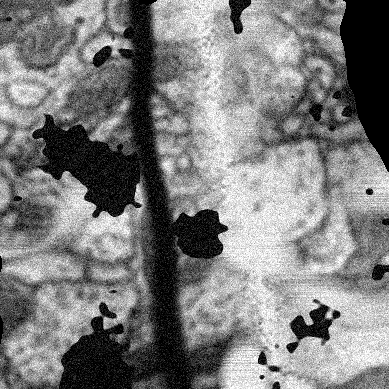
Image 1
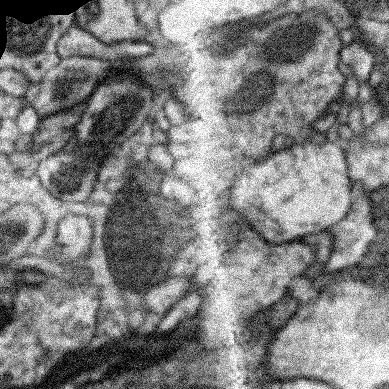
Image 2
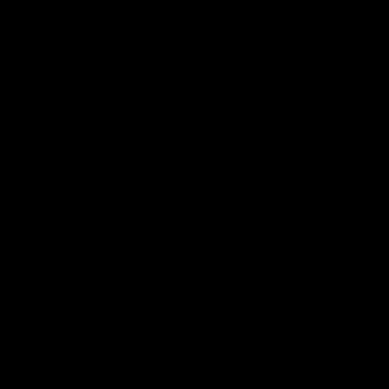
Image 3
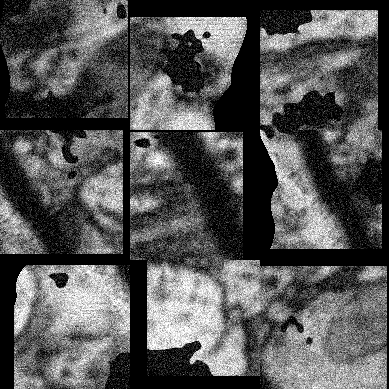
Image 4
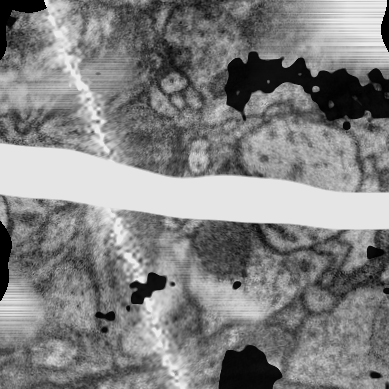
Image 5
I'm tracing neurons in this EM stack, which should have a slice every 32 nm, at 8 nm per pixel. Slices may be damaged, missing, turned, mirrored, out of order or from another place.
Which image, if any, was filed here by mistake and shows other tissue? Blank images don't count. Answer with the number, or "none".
none

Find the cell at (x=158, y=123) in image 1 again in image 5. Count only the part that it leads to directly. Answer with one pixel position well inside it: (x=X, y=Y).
(x=174, y=82)

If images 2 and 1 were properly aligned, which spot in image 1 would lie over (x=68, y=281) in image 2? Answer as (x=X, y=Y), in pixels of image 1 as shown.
(x=101, y=278)

